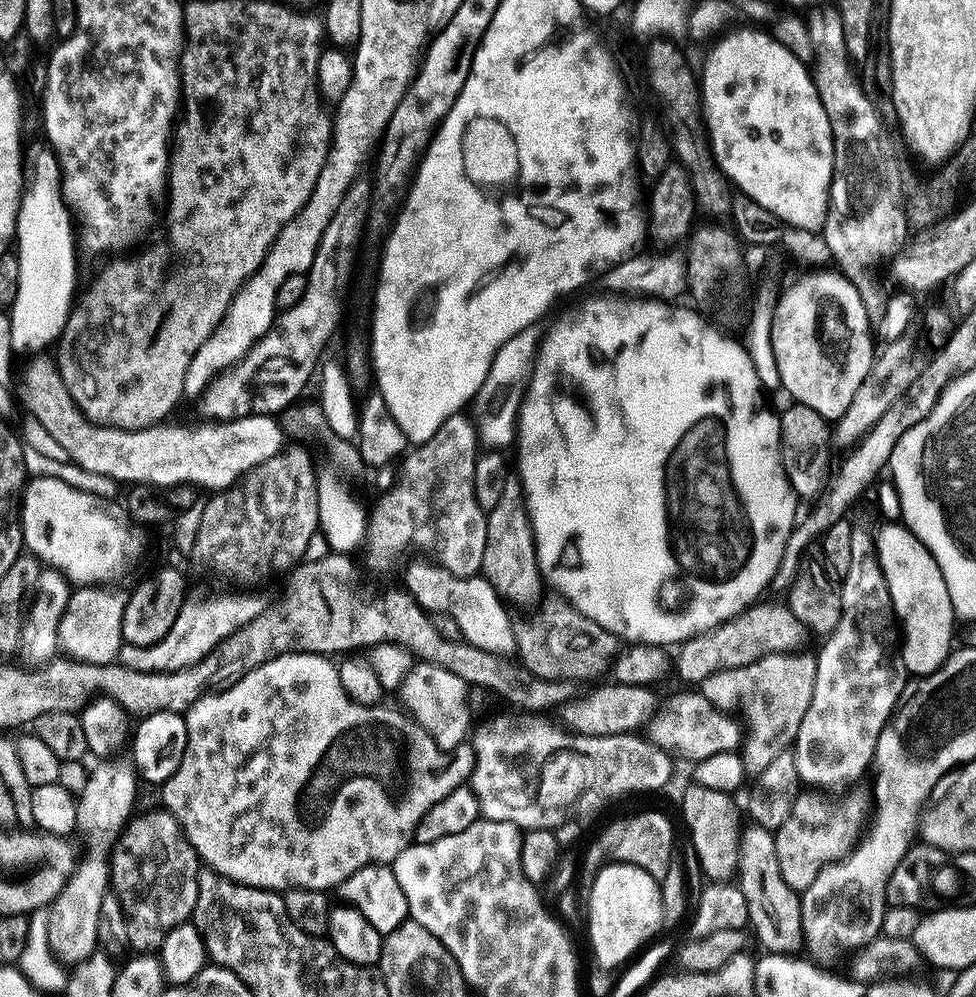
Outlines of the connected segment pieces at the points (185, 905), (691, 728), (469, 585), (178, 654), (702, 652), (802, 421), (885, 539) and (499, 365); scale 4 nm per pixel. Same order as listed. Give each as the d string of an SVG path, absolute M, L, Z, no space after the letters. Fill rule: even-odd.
M167 810L133 815L120 833L119 841L110 857L110 888L116 894L125 916L127 937L133 953L152 954L162 946L166 934L191 917L198 902L198 882L202 861L184 837L180 824Z
M698 690L676 692L664 705L661 703L646 724L646 739L673 758L695 762L710 754L737 751L742 730L733 717L718 711Z
M412 564L405 574L407 591L415 596L420 607L431 614L441 612L450 614L464 635L464 643L478 646L495 656L511 657L511 652L518 648L518 632L512 629L512 620L508 617L509 609L500 595L490 586L483 575L454 576L442 567L429 564Z
M216 596L213 600L185 599L178 618L174 618L174 626L158 642L150 646L134 646L121 643L118 662L130 670L139 672L173 672L188 668L194 662L198 662L210 650L214 650L216 644L220 644L234 630L246 626L265 607L263 601L258 601L250 596Z
M757 602L725 624L684 641L678 648L680 654L676 654L674 658L675 671L680 671L681 678L692 683L689 685L698 686L710 674L750 666L770 654L799 653L803 649L800 647L808 640L810 629L788 609L787 603L764 603Z
M789 403L789 408L779 413L780 419L780 457L786 478L797 497L819 497L830 483L832 464L832 446L834 432L829 421L818 414L818 410L810 410L810 406ZM832 464L832 465L831 465ZM828 467L829 472L828 472Z
M885 523L885 528L875 535L876 555L880 559L880 569L886 578L886 586L890 590L892 608L896 612L899 631L902 633L900 657L904 660L905 673L913 677L928 676L944 665L948 653L953 651L952 622L957 621L957 614L950 602L950 590L946 590L946 578L942 578L942 570L938 562L930 554L921 540L918 539L903 523Z
M537 325L524 328L517 335L512 335L496 351L487 372L486 382L476 392L470 405L470 418L476 430L477 441L487 449L506 448L515 439L515 420L519 415L520 401L526 390L525 380L532 368L532 357L535 355L542 338Z

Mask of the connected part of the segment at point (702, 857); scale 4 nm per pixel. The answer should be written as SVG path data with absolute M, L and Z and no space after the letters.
M693 783L684 792L684 824L692 835L692 848L702 871L712 882L728 882L737 875L740 867L740 841L742 812L736 809L731 795Z

